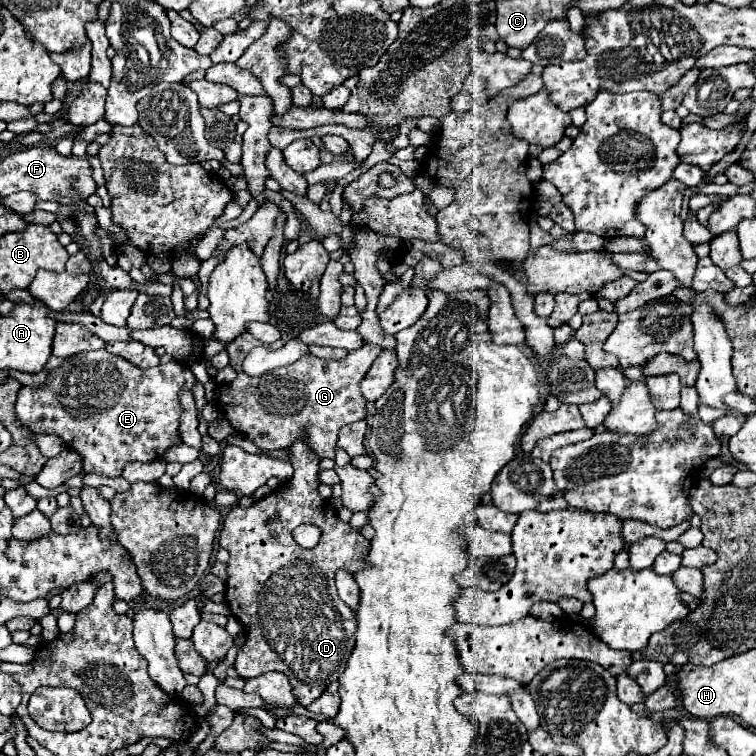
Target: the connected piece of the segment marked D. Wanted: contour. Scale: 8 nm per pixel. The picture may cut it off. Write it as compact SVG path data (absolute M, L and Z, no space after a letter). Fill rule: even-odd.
M303 439L295 441L289 453L291 465L295 469L293 479L287 485L275 489L265 499L255 501L247 509L239 505L233 507L223 519L219 545L231 553L231 559L227 563L229 579L225 601L231 613L243 625L247 637L235 659L237 673L243 679L251 679L261 675L263 671L281 671L289 677L293 685L293 695L297 697L299 705L305 707L315 701L323 693L323 689L327 689L327 685L337 681L353 651L357 629L355 613L339 599L333 579L337 569L345 569L349 573L357 573L359 569L363 569L363 555L367 553L369 541L349 523L337 519L335 507L317 493L319 457L307 447L307 443ZM301 523L311 523L321 529L321 539L313 549L305 549L293 539L293 531Z

